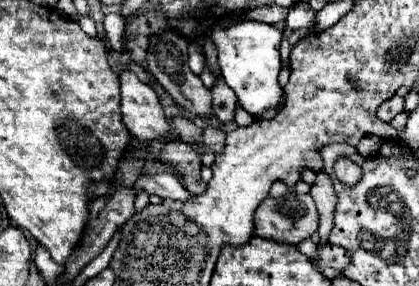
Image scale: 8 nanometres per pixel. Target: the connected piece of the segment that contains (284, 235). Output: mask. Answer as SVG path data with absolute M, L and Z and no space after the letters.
M288 194L288 198L272 198L266 196L254 214L254 234L260 238L270 238L278 242L298 244L310 238L318 228L318 212L310 194Z

